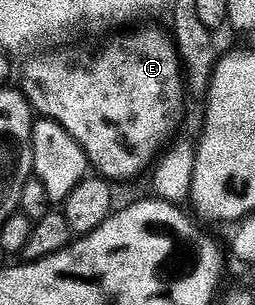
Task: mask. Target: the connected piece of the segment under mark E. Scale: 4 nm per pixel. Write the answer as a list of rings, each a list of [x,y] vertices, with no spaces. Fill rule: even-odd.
[[[168,30],[133,31],[103,44],[94,55],[89,51],[65,50],[69,49],[49,49],[28,60],[25,80],[19,87],[30,108],[42,119],[59,121],[79,141],[96,174],[118,181],[133,179],[140,171],[148,172],[159,152],[170,142],[169,135],[182,126],[187,111],[185,76],[172,34]]]

